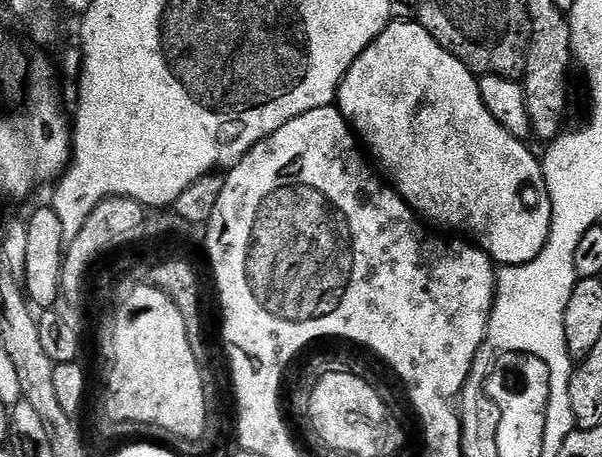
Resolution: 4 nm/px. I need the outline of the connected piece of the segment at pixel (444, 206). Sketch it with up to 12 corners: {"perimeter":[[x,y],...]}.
{"perimeter":[[417,20],[336,108],[423,222],[495,266],[550,238],[541,160]]}

